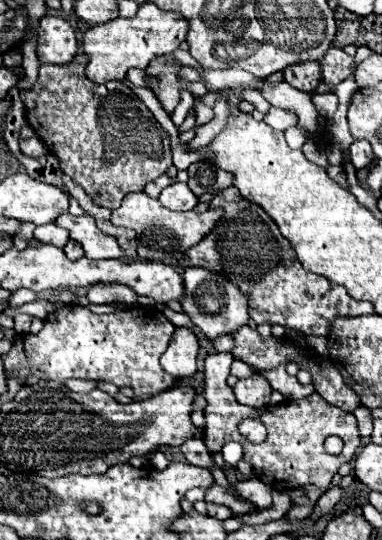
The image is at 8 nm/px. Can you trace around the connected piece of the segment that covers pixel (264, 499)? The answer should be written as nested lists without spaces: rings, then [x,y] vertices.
[[[250,478],[250,480],[242,480],[234,486],[246,500],[254,502],[258,508],[270,508],[272,506],[272,496],[270,496],[270,488],[266,484],[262,484],[258,478]]]

